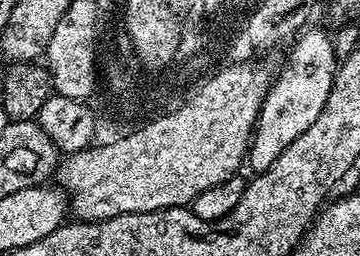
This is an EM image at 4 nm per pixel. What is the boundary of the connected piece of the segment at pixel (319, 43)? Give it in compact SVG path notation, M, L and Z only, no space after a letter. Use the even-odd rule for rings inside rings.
M305 29L295 39L296 47L288 58L288 67L280 74L280 79L273 81L268 88L268 95L260 106L260 117L256 119L256 128L252 131L252 140L248 143L246 155L247 169L259 172L270 168L314 120L330 96L332 81L338 69L338 55L333 42L333 35L324 30Z

